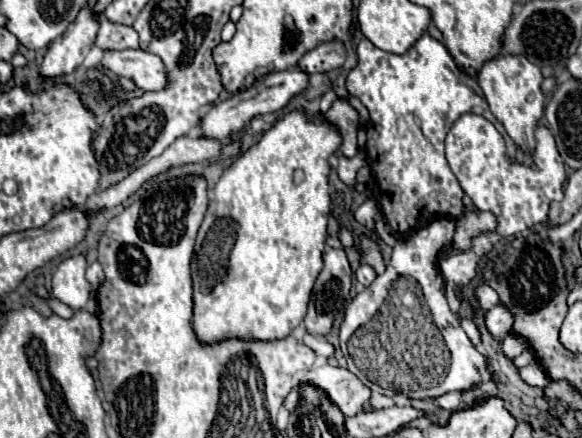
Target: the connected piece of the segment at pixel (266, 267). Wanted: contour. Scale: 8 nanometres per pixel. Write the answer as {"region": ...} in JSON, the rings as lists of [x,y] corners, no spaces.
{"region":[[[292,110],[224,170],[198,230],[192,260],[194,332],[202,342],[212,344],[222,338],[278,340],[304,320],[312,286],[322,270],[330,216],[328,158],[340,146],[342,134],[338,126],[324,120],[322,114],[308,116],[304,110]]]}

